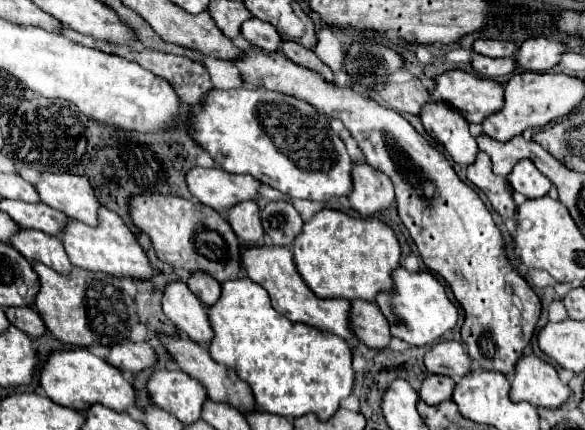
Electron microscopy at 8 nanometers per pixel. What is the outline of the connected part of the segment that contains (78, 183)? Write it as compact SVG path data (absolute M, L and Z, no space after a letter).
M42 173L40 181L34 183L38 195L40 195L40 201L62 211L66 217L70 219L76 219L76 221L82 221L86 225L98 225L98 199L94 195L94 189L90 187L90 181L84 177L84 175L70 175L70 173Z

